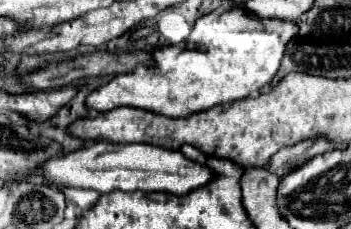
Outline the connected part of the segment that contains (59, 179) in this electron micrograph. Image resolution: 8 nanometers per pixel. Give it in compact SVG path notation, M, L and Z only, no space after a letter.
M93 142L83 150L69 152L61 158L53 158L43 164L43 176L49 184L59 188L91 188L99 192L169 192L187 194L199 186L205 186L213 174L207 166L187 160L179 150L169 150L153 144L111 144Z

